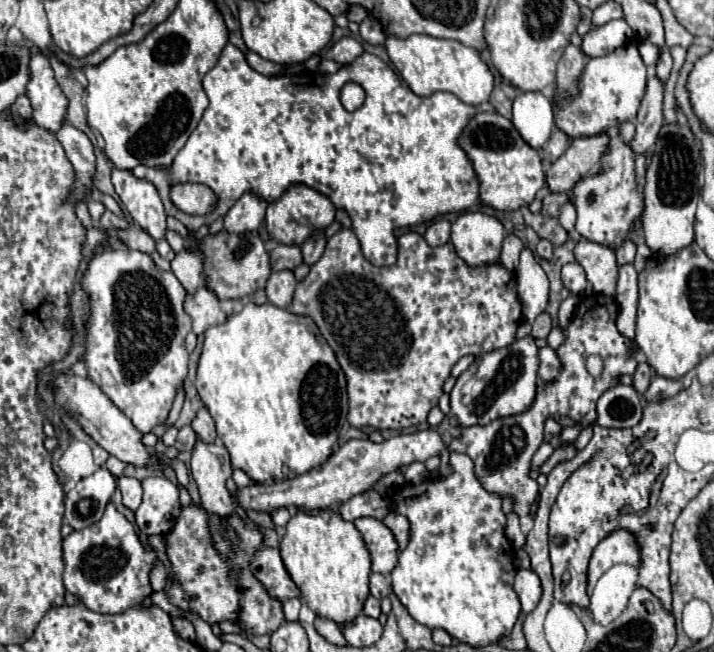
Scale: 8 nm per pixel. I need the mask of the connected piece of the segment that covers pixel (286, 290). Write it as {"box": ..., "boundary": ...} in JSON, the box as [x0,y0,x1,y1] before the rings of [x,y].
{"box":[266,271,296,307],"boundary":[[[272,271],[268,283],[266,283],[266,295],[268,301],[278,307],[288,307],[296,289],[296,277],[292,271]]]}

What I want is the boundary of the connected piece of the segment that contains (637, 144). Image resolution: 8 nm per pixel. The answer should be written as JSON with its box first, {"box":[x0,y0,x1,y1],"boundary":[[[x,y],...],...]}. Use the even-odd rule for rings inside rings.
{"box":[626,77,664,155],"boundary":[[[650,77],[648,87],[646,87],[646,95],[644,95],[642,105],[636,115],[636,135],[632,141],[626,143],[626,145],[630,145],[634,155],[642,155],[654,147],[658,131],[664,123],[662,97],[664,97],[662,81],[656,77]]]}

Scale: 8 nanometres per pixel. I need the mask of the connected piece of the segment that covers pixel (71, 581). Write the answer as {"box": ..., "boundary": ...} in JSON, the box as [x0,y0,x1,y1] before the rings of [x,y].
{"box":[64,505,156,613],"boundary":[[[112,505],[104,511],[104,517],[80,531],[72,531],[64,539],[64,587],[76,595],[82,605],[96,613],[124,613],[132,609],[152,593],[150,571],[156,553],[148,549],[134,525]]]}

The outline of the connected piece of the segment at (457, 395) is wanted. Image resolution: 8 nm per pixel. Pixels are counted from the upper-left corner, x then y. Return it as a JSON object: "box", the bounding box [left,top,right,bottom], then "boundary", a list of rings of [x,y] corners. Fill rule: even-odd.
{"box":[450,335,538,427],"boundary":[[[526,335],[522,339],[516,339],[514,343],[502,347],[502,349],[494,349],[490,353],[484,353],[480,357],[474,359],[474,363],[470,365],[468,371],[464,371],[458,379],[456,379],[456,385],[450,393],[450,425],[454,427],[474,427],[474,425],[488,425],[496,419],[502,419],[502,417],[510,417],[510,415],[518,415],[518,413],[524,413],[534,397],[536,397],[536,379],[538,379],[538,347],[534,343],[534,337],[532,335]],[[466,381],[474,381],[472,385],[472,391],[470,391],[470,397],[472,401],[468,405],[462,403],[462,387]]]}

